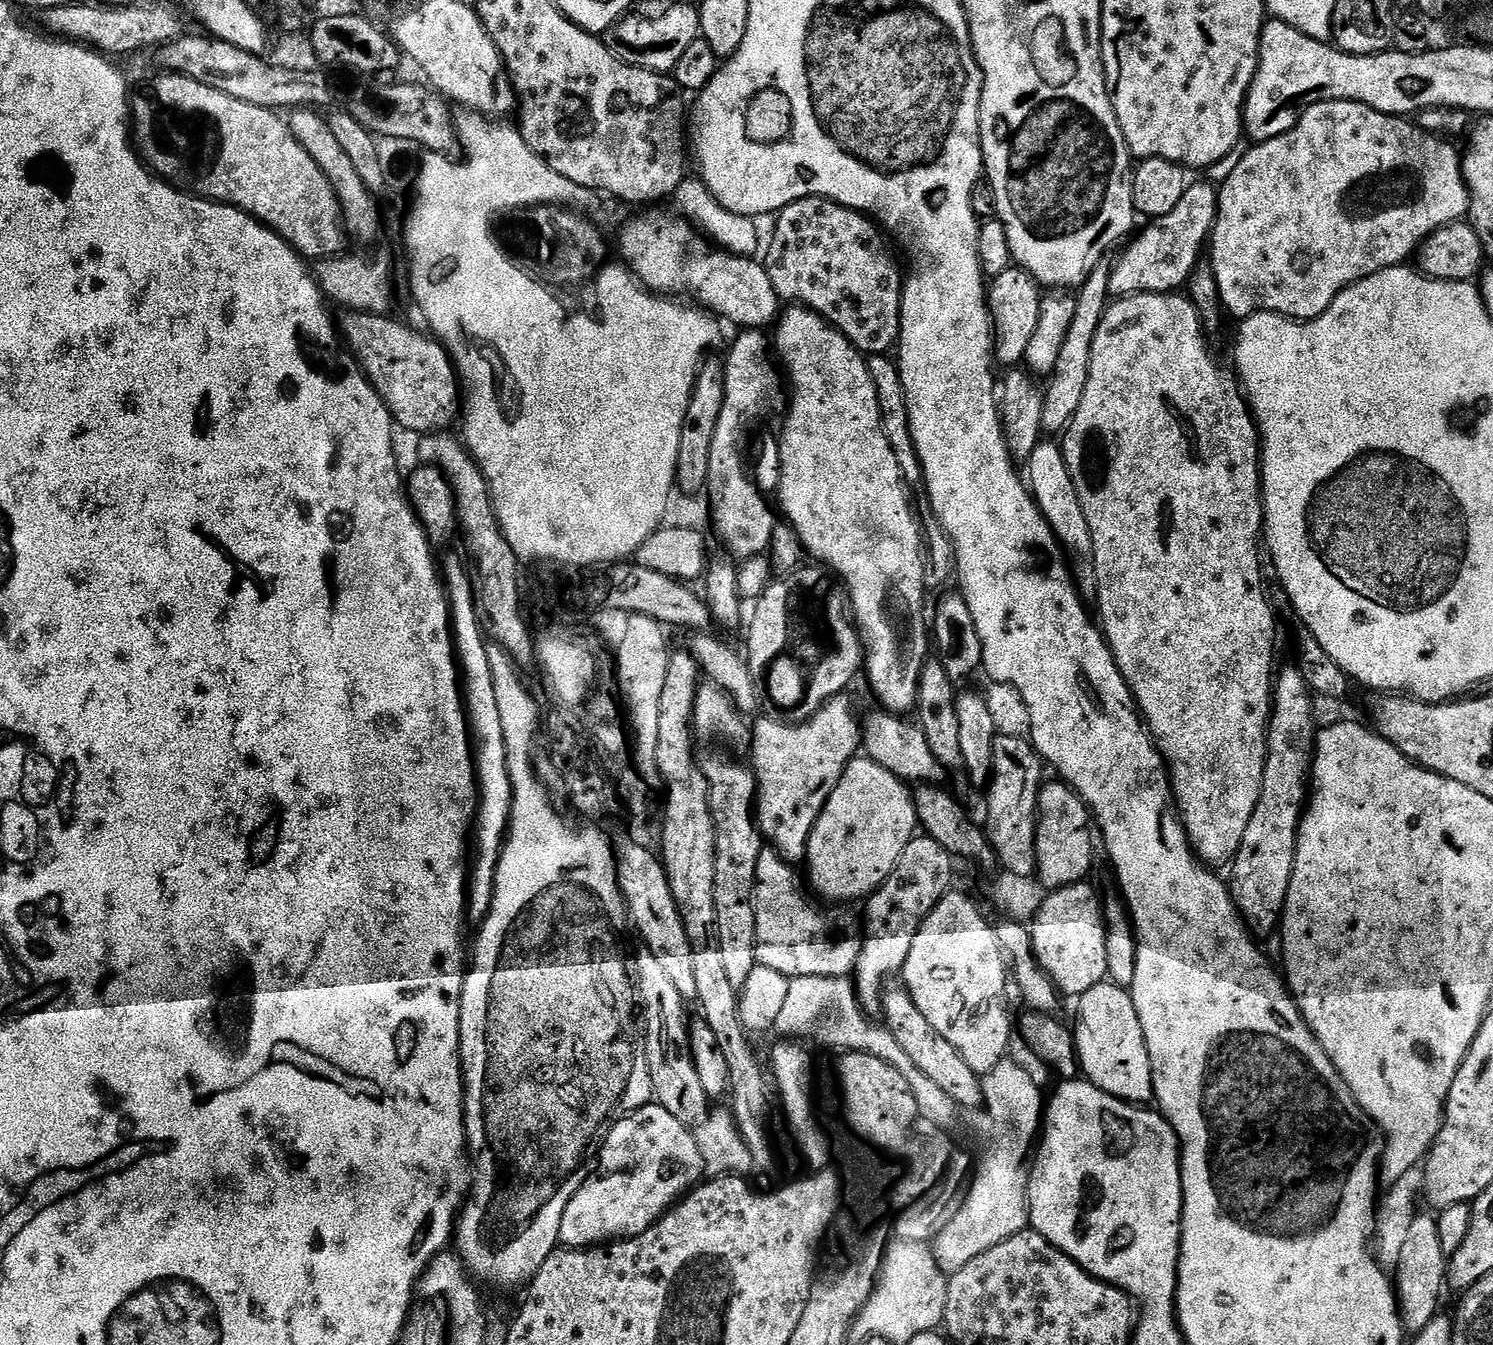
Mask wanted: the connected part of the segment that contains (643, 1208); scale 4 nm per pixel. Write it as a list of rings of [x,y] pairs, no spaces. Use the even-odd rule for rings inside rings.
[[[651,1102],[631,1115],[617,1119],[606,1132],[600,1165],[591,1169],[588,1180],[574,1194],[570,1206],[562,1214],[560,1244],[568,1250],[587,1250],[609,1242],[642,1234],[656,1223],[705,1175],[705,1160],[701,1141],[691,1127],[674,1118],[660,1103]]]

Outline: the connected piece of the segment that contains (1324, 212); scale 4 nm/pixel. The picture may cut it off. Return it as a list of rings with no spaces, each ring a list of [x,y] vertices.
[[[1323,100],[1318,102],[1314,106],[1307,108],[1305,112],[1301,112],[1300,121],[1290,129],[1286,134],[1282,134],[1278,138],[1270,138],[1269,140],[1262,140],[1251,145],[1252,149],[1237,162],[1232,168],[1232,173],[1224,180],[1224,185],[1221,183],[1218,188],[1218,199],[1216,202],[1216,225],[1212,227],[1212,234],[1210,237],[1210,252],[1212,248],[1212,257],[1210,257],[1210,263],[1212,265],[1212,273],[1216,275],[1216,281],[1218,282],[1218,290],[1220,291],[1220,303],[1223,311],[1228,312],[1235,318],[1243,318],[1245,316],[1253,316],[1256,312],[1276,312],[1279,316],[1286,316],[1293,320],[1301,322],[1307,322],[1316,319],[1316,317],[1322,315],[1324,311],[1334,302],[1334,298],[1338,298],[1340,292],[1344,292],[1352,284],[1356,284],[1359,280],[1364,280],[1367,276],[1373,276],[1375,272],[1381,272],[1383,268],[1399,268],[1408,259],[1413,259],[1414,253],[1419,249],[1420,245],[1424,243],[1426,237],[1430,234],[1434,234],[1434,230],[1438,230],[1442,226],[1447,224],[1455,224],[1463,221],[1470,212],[1470,201],[1468,199],[1468,184],[1464,180],[1464,166],[1462,163],[1461,153],[1456,153],[1456,148],[1452,144],[1443,144],[1439,135],[1431,132],[1425,132],[1420,127],[1419,123],[1413,122],[1408,118],[1401,118],[1398,116],[1387,116],[1382,114],[1378,110],[1374,110],[1370,106],[1365,104],[1359,104],[1358,102],[1350,102],[1349,100]]]

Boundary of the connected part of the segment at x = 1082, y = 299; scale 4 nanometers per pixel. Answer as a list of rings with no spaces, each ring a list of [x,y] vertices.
[[[1111,263],[1097,264],[1094,271],[1088,273],[1087,280],[1079,287],[1074,322],[1070,322],[1070,334],[1066,334],[1062,350],[1059,351],[1058,362],[1055,363],[1052,374],[1047,377],[1044,388],[1042,426],[1045,433],[1063,434],[1067,432],[1068,427],[1072,425],[1073,418],[1078,414],[1078,406],[1082,406],[1082,394],[1086,394],[1086,382],[1090,378],[1094,338],[1098,334],[1098,326],[1104,317],[1104,309],[1110,303],[1108,287],[1110,286],[1112,269]]]

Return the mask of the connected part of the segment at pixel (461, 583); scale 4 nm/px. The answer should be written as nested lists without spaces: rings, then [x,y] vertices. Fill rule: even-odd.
[[[448,556],[442,560],[442,579],[448,594],[452,642],[456,650],[458,671],[462,677],[464,707],[468,713],[470,736],[475,741],[474,763],[478,781],[478,811],[474,821],[476,877],[473,880],[471,877],[470,880],[470,899],[466,904],[466,916],[469,921],[482,922],[487,918],[492,905],[500,849],[505,836],[508,835],[508,819],[512,813],[512,783],[506,754],[506,737],[502,734],[502,717],[498,715],[498,702],[494,698],[494,674],[490,670],[489,641],[480,626],[467,563],[457,556]]]

